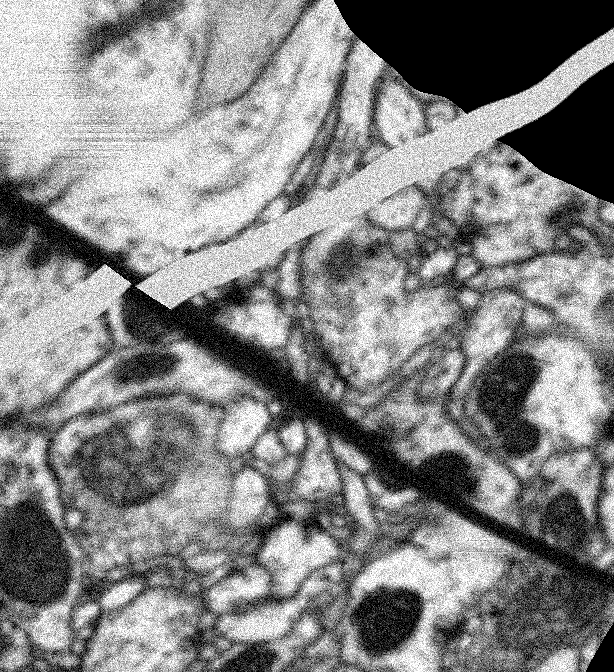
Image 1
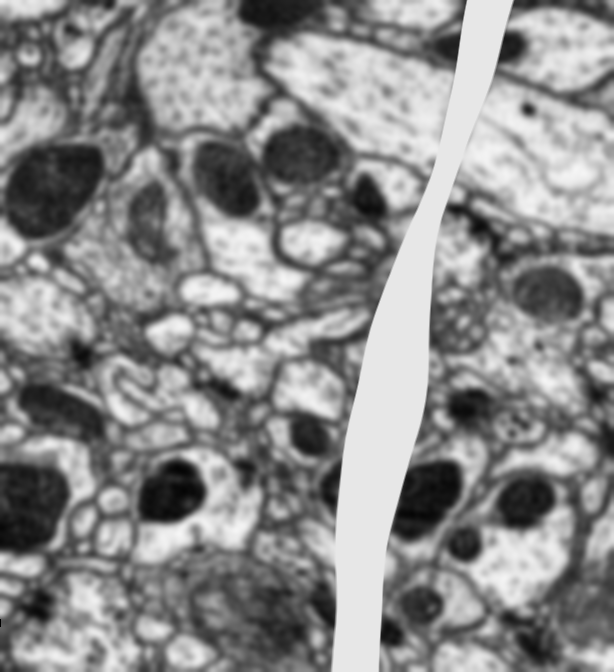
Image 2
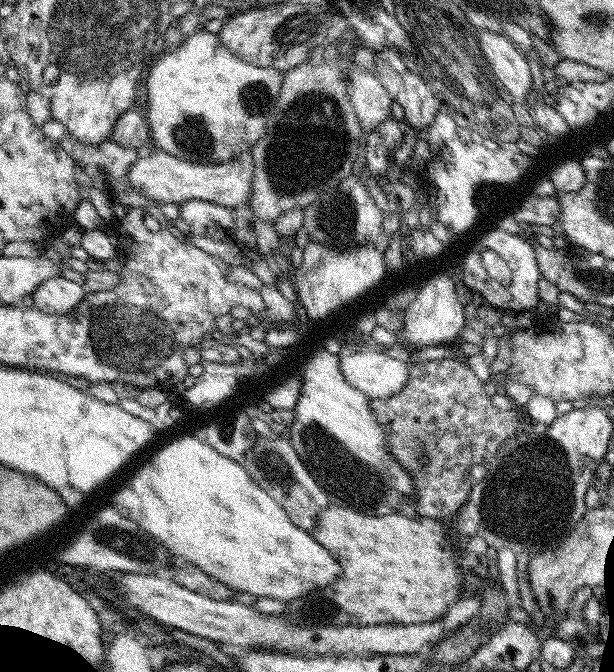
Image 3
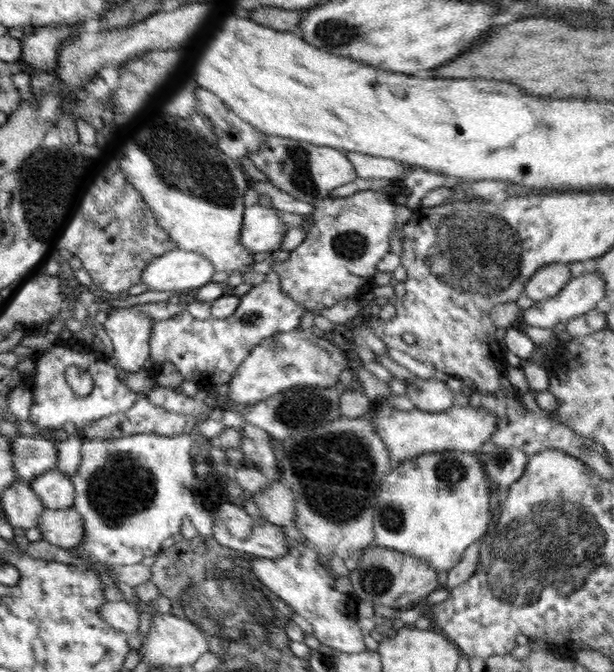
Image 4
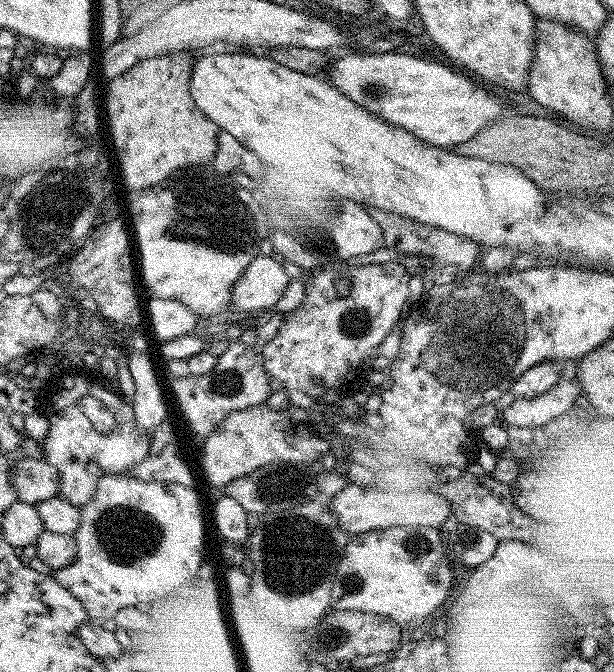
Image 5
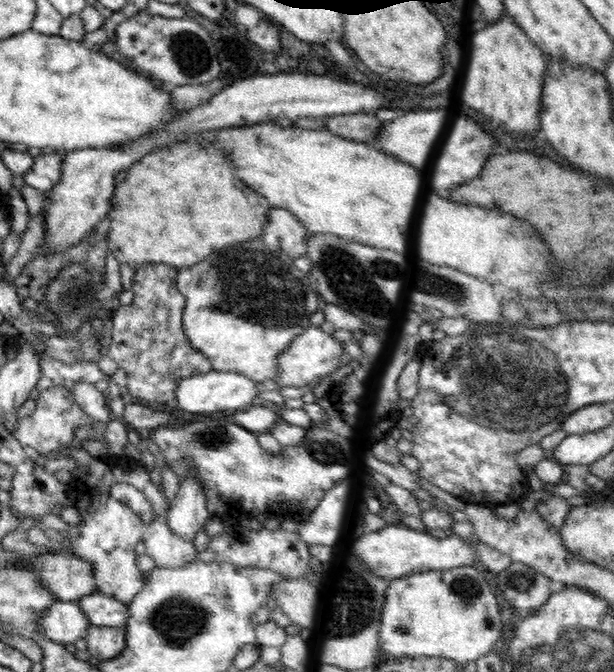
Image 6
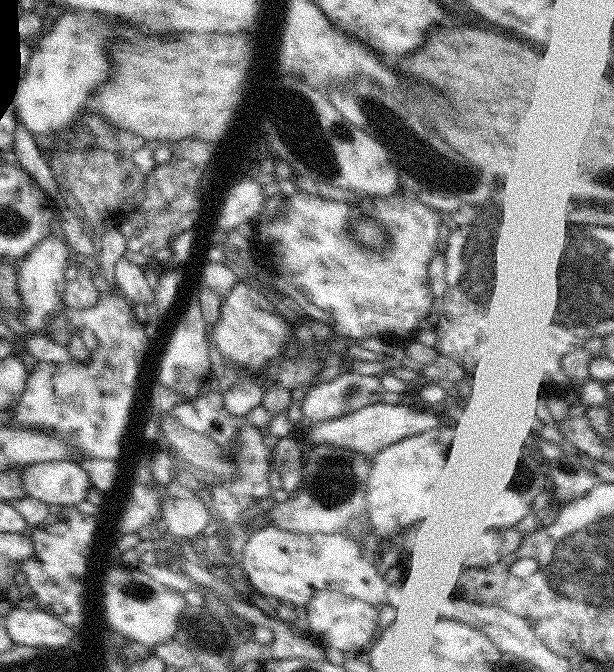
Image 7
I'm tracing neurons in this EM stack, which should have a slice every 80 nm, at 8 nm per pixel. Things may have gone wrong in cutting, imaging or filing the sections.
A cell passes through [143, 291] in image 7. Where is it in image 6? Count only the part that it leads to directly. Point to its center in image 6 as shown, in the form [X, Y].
[94, 404]

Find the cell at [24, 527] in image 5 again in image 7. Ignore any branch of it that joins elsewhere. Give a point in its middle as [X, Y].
[60, 483]

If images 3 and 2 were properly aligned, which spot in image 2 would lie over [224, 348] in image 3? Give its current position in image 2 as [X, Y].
[462, 307]

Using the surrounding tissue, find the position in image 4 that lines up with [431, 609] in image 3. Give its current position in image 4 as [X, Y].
[149, 65]

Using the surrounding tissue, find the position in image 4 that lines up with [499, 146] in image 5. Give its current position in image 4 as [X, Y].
[469, 65]

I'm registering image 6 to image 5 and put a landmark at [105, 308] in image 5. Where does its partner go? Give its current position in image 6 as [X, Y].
[141, 391]

